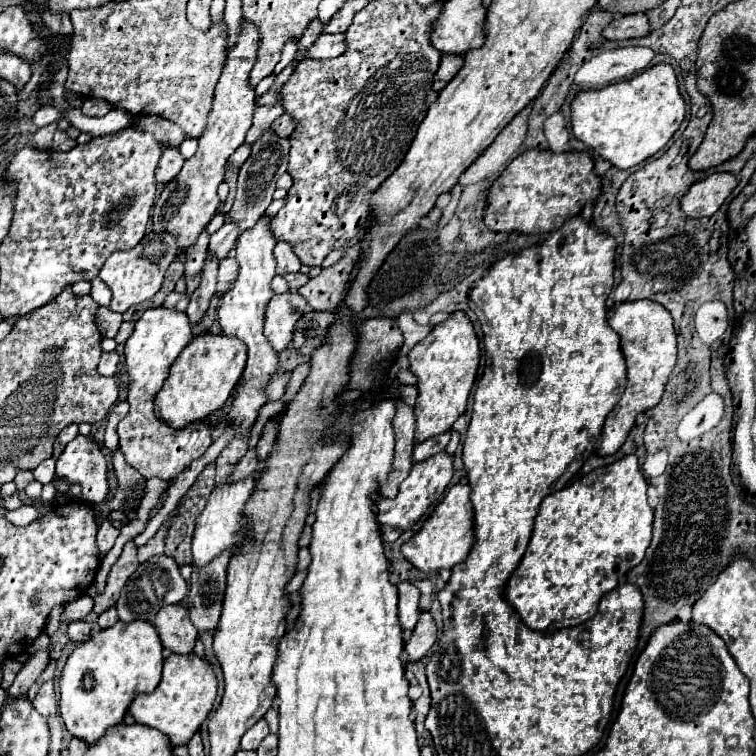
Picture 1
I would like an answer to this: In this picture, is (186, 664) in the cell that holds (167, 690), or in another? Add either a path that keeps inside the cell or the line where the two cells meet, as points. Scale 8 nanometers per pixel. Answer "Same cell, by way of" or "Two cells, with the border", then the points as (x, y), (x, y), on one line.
Same cell, by way of (178, 679)

